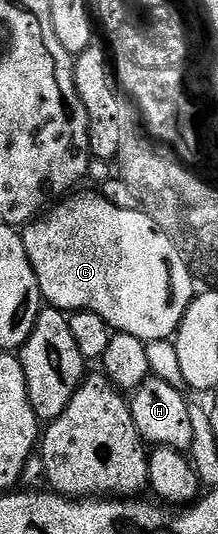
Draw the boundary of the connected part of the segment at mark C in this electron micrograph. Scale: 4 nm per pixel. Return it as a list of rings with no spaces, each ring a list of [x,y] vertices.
[[[100,191],[80,192],[66,195],[60,202],[54,203],[52,207],[42,212],[40,216],[24,225],[23,231],[21,232],[21,241],[27,250],[27,258],[35,270],[35,278],[39,282],[42,301],[46,305],[61,309],[66,314],[72,314],[74,312],[94,312],[95,314],[99,314],[99,318],[103,318],[103,322],[109,324],[113,332],[131,334],[135,338],[146,342],[150,340],[168,340],[176,337],[177,328],[183,322],[185,311],[189,309],[190,304],[195,299],[195,291],[193,292],[195,279],[192,273],[189,272],[188,266],[181,256],[181,252],[172,246],[170,239],[167,238],[167,234],[157,228],[154,217],[148,211],[145,213],[137,208],[120,208],[119,206],[115,206]]]

